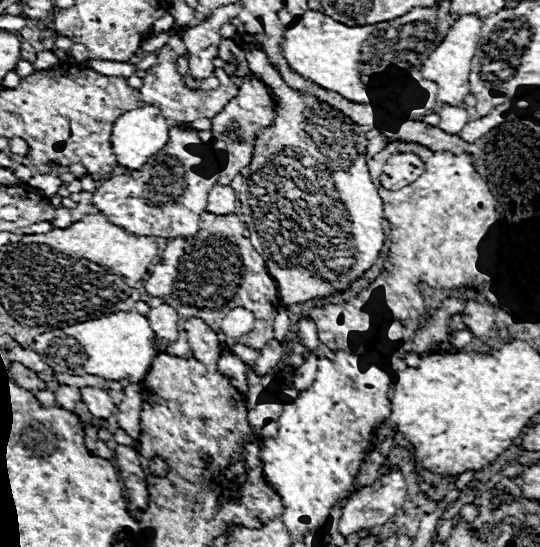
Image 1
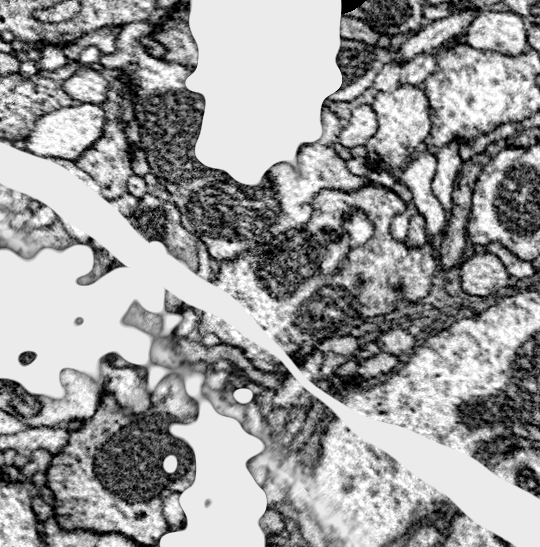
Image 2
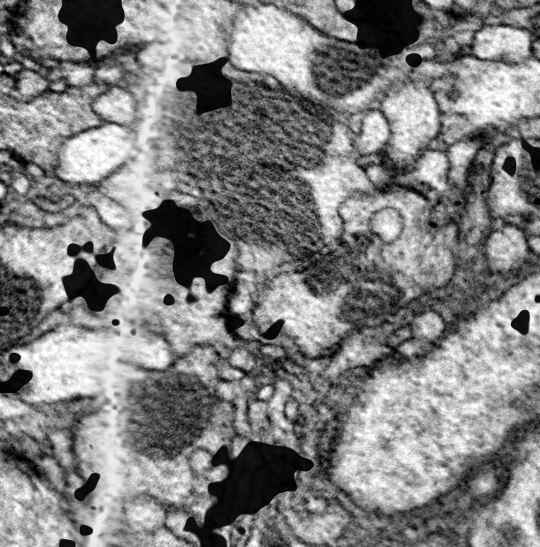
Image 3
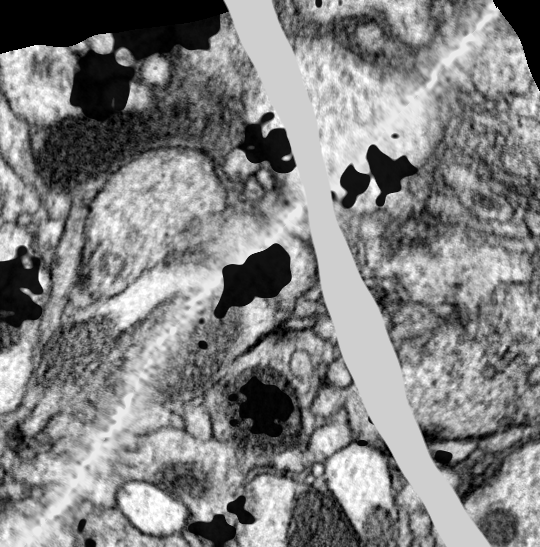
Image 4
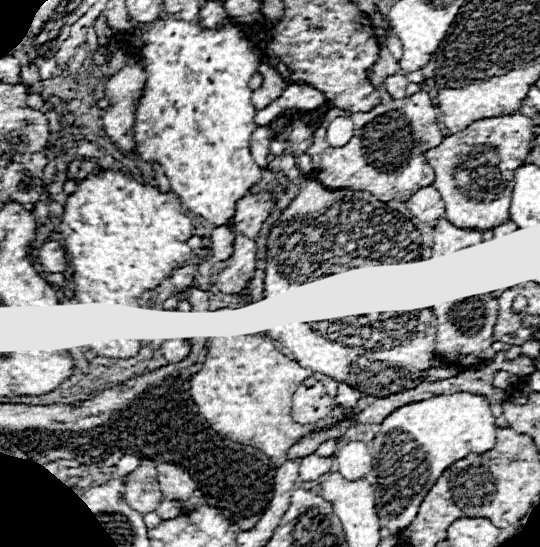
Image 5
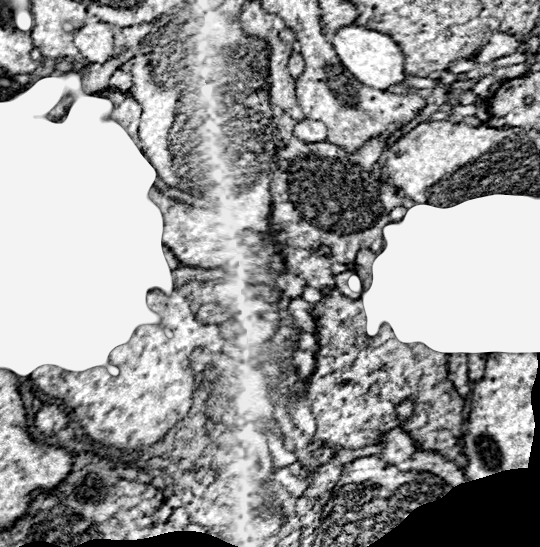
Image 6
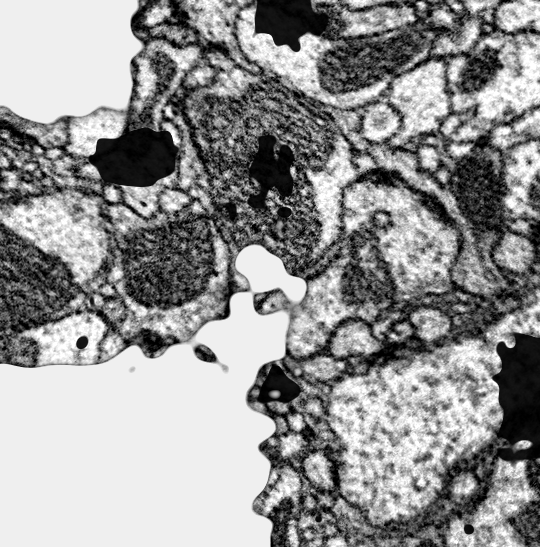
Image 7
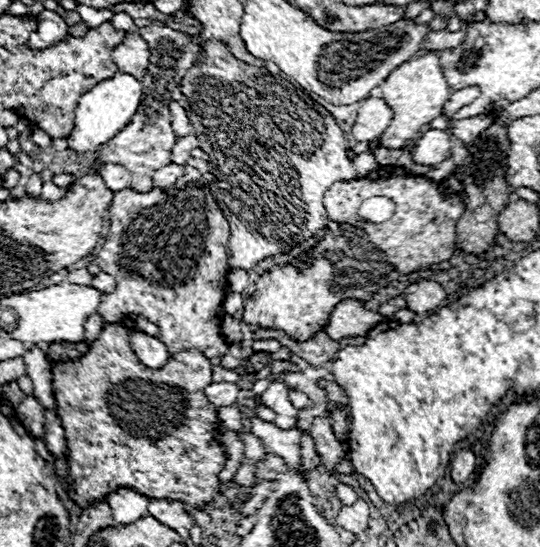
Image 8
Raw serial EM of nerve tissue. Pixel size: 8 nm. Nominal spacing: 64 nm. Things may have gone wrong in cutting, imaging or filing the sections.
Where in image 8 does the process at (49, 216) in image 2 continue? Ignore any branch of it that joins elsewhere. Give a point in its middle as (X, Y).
(53, 194)

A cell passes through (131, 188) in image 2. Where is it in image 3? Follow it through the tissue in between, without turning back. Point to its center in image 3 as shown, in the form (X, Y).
(164, 183)

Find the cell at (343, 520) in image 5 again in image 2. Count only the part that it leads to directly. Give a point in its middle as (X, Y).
(404, 116)

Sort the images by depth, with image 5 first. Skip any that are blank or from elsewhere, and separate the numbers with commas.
5, 1, 4, 6, 7, 8, 3, 2

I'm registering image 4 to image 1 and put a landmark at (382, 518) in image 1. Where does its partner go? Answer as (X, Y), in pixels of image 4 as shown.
(485, 173)

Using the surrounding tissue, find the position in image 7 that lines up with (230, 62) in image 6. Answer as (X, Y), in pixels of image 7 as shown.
(242, 128)

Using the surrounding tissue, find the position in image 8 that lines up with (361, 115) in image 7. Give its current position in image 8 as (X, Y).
(355, 112)

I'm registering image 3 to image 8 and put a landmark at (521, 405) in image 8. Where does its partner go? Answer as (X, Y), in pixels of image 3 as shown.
(536, 426)

